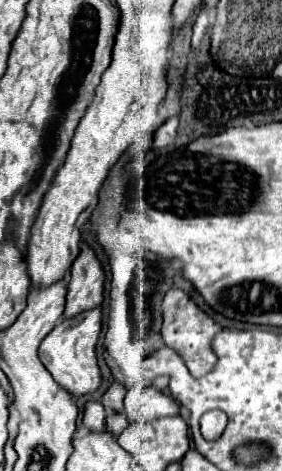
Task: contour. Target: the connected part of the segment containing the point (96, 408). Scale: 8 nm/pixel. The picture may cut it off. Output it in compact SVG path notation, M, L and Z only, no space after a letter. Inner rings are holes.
M91 400L85 404L83 424L93 432L99 432L105 426L105 408L99 400Z

